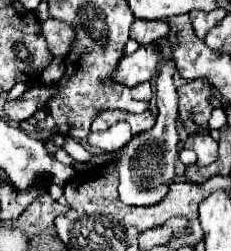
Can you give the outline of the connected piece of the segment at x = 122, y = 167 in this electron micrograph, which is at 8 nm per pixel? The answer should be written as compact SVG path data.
M166 59L160 65L160 73L156 77L156 95L158 95L158 105L160 113L152 129L142 131L140 135L134 135L124 147L112 153L102 153L94 155L96 165L114 165L118 175L120 175L120 201L124 205L152 205L160 203L164 195L168 195L168 187L176 177L176 159L178 159L178 131L176 131L176 119L178 119L178 95L176 87L172 81L174 73L174 61Z

